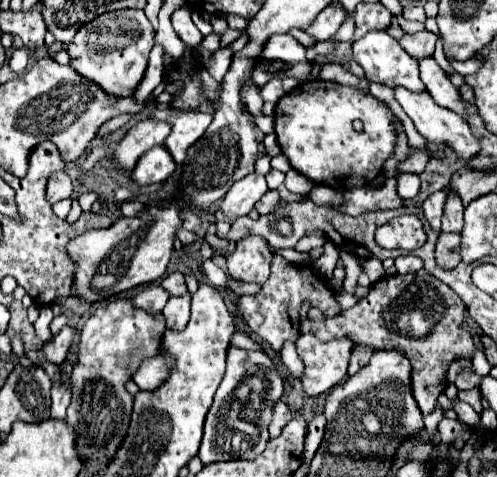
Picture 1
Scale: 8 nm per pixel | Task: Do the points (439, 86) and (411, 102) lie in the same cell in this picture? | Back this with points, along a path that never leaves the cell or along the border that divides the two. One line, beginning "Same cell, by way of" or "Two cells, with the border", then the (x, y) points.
Two cells, with the border (425, 90), (428, 90), (432, 99), (440, 107), (454, 111), (454, 113), (461, 115), (462, 119), (469, 122)

